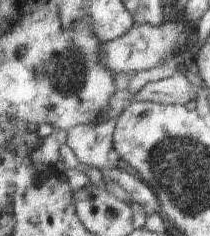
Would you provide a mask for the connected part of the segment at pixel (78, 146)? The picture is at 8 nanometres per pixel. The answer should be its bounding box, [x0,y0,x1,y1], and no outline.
[68,119,119,169]

